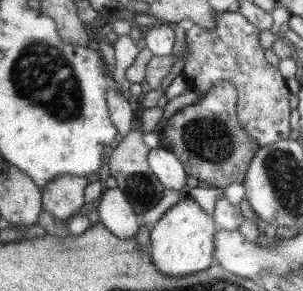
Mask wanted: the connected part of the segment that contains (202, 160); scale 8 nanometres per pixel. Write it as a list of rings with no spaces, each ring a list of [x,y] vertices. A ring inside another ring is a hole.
[[[225,80],[217,82],[208,93],[201,96],[195,104],[181,108],[177,114],[173,114],[168,120],[165,136],[167,139],[162,141],[162,146],[167,144],[167,149],[182,163],[183,169],[189,176],[202,180],[210,187],[226,187],[229,184],[244,184],[245,177],[251,167],[252,159],[256,156],[260,146],[257,140],[249,136],[240,122],[239,113],[236,111],[238,102],[238,90],[232,82]]]

